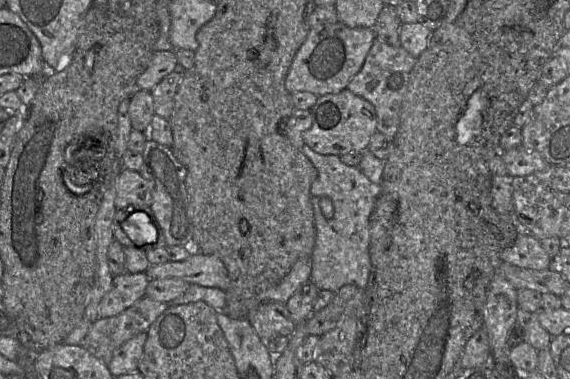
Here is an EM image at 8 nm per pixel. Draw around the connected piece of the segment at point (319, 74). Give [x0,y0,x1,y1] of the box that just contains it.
[286,22,375,96]

